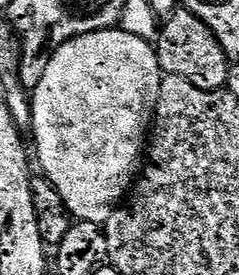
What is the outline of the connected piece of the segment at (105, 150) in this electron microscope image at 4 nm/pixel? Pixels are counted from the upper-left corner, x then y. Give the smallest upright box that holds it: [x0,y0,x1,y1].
[31,35,163,224]

